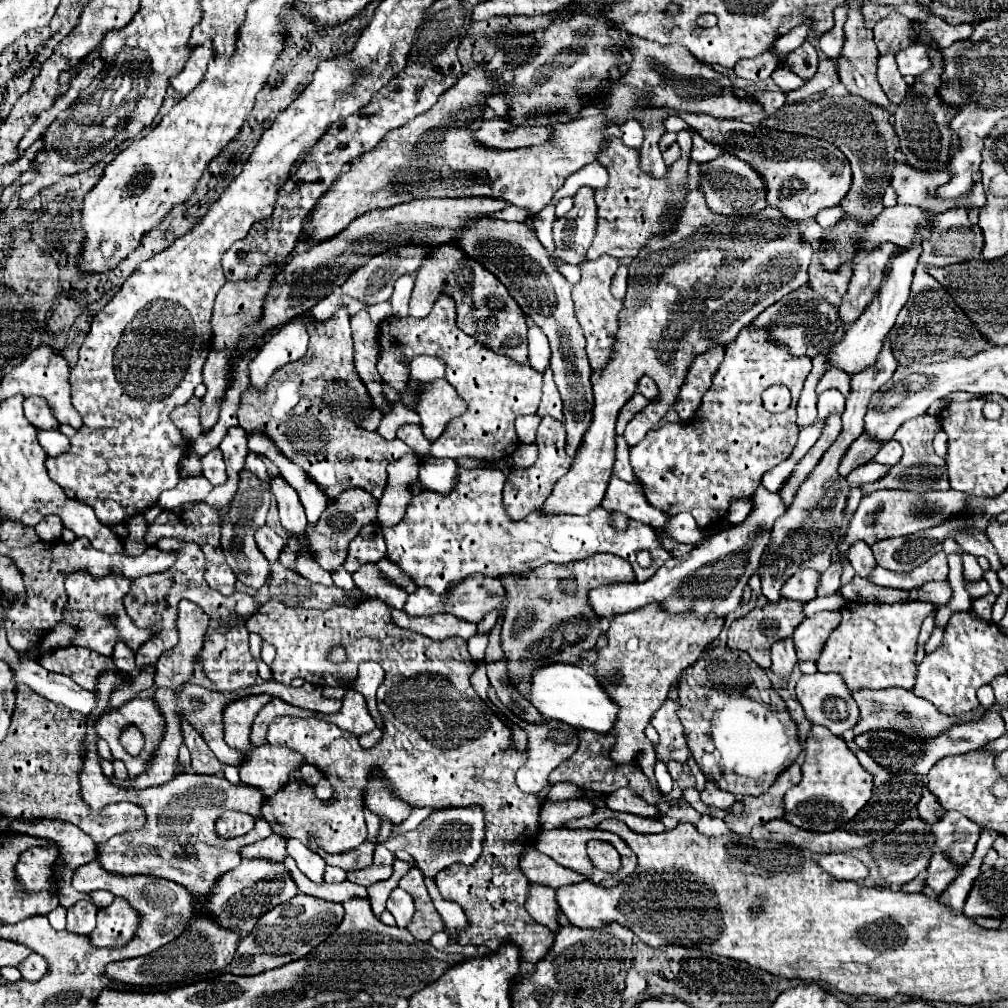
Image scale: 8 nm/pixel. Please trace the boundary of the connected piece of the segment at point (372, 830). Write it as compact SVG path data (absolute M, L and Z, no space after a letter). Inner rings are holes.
M365 807L365 823L367 823L367 829L369 829L369 841L377 837L377 831L379 831L379 819L375 813L369 813L369 809Z

